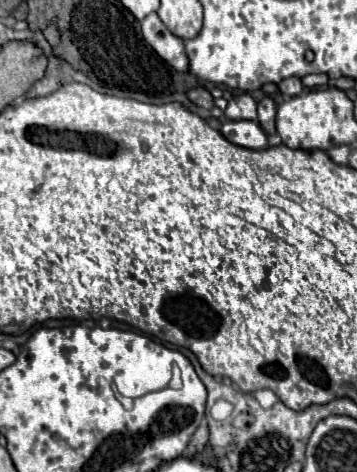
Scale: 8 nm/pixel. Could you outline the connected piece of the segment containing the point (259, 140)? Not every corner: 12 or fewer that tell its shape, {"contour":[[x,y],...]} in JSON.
{"contour":[[226,120],[220,132],[234,144],[264,150],[268,136],[258,122]]}

